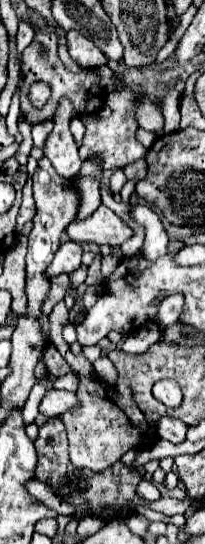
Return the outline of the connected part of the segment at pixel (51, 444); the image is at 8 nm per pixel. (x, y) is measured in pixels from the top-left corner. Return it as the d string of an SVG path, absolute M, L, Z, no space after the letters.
M52 418L48 420L48 424L44 424L40 428L40 436L38 440L34 442L36 446L36 452L38 452L38 468L36 468L36 478L42 480L42 482L48 482L52 486L52 490L56 492L56 496L64 498L66 502L74 504L78 508L78 514L74 518L84 518L84 510L94 510L94 512L100 512L104 510L106 506L112 506L116 508L118 514L128 514L132 504L142 504L142 506L150 506L152 510L158 510L158 512L164 512L168 516L174 516L174 514L184 514L188 510L188 500L180 502L180 500L174 500L174 498L166 498L166 500L156 500L156 502L144 502L142 498L138 498L136 494L136 486L138 482L142 480L142 476L132 470L132 476L130 476L130 470L128 466L116 462L114 466L102 470L102 472L92 472L92 470L76 470L68 458L68 448L66 448L66 436L64 436L64 426L60 426L60 420L58 418Z

